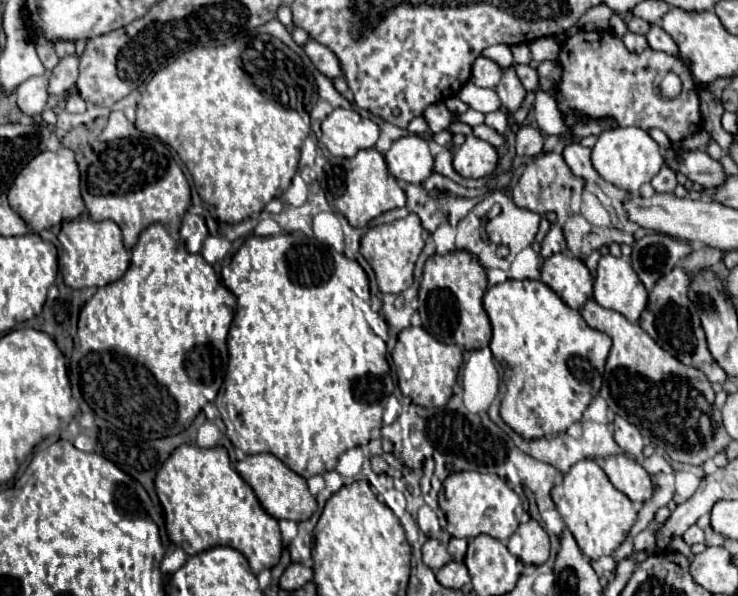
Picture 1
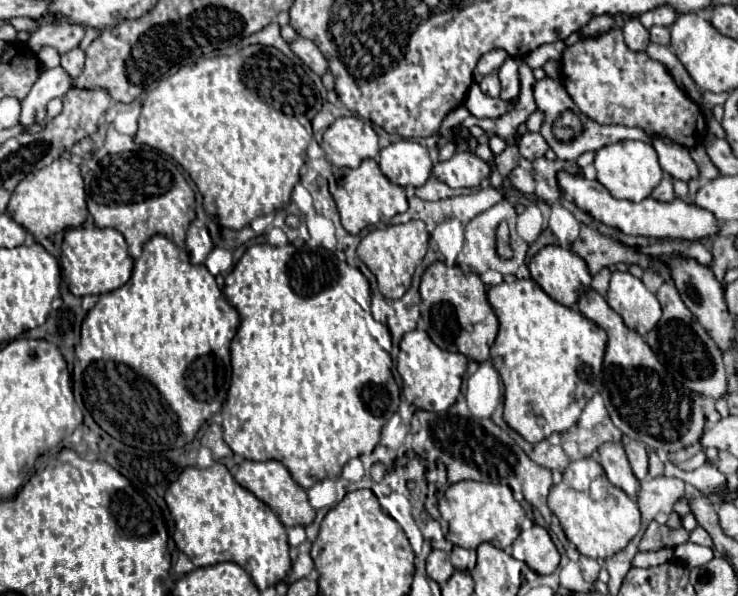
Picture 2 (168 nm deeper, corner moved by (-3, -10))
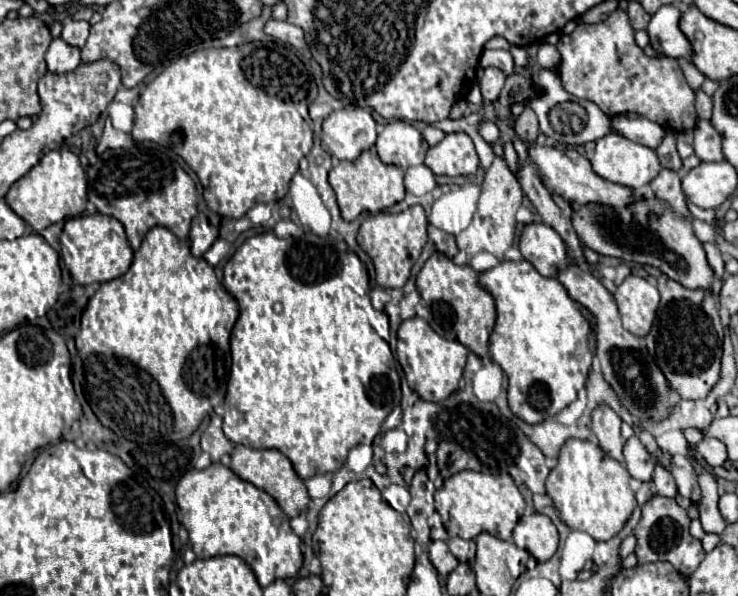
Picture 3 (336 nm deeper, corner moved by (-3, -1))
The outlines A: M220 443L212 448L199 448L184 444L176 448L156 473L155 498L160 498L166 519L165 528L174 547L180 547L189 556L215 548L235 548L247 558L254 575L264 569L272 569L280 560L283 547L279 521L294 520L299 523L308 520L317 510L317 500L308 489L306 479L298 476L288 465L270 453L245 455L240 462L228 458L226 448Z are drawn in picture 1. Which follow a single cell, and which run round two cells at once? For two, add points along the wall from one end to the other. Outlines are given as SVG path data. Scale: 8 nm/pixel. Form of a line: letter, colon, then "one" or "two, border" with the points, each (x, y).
A: two, border (234, 462), (233, 466), (237, 473), (255, 493), (259, 503), (279, 520)

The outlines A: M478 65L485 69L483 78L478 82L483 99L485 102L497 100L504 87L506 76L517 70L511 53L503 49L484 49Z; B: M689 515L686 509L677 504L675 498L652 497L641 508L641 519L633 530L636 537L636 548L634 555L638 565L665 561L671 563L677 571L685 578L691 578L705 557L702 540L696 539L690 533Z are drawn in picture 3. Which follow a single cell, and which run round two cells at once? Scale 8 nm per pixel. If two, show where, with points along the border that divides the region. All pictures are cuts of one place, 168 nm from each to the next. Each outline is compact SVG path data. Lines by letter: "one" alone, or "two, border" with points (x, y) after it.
A: two, border (484, 68), (496, 66), (506, 75)
B: one

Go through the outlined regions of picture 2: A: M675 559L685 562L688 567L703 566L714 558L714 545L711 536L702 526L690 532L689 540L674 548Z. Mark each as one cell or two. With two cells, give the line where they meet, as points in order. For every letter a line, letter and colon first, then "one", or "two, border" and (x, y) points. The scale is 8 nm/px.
A: two, border (688, 542), (692, 541), (713, 549)

